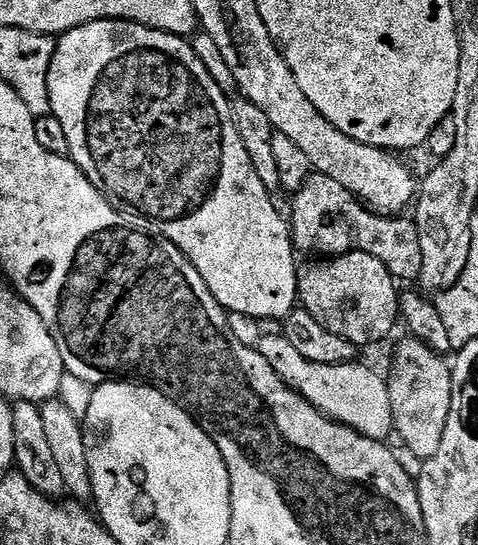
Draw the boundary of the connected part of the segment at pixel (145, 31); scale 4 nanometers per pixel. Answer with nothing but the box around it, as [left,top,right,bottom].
[48,20,298,320]

